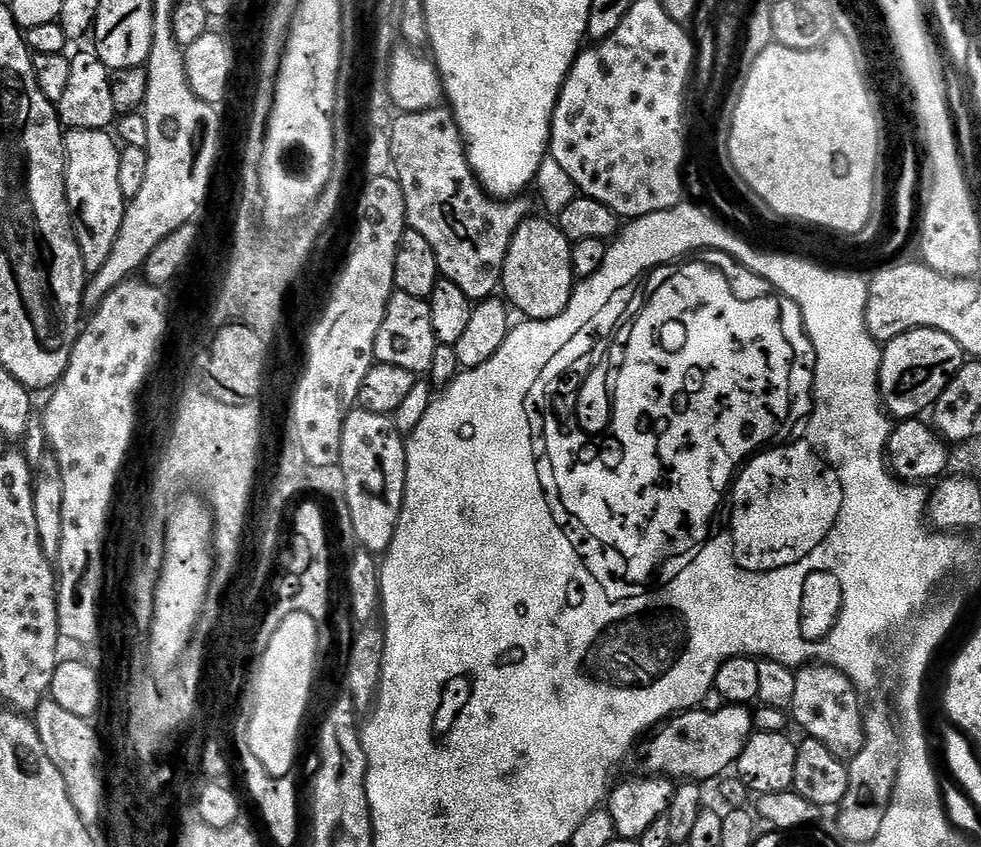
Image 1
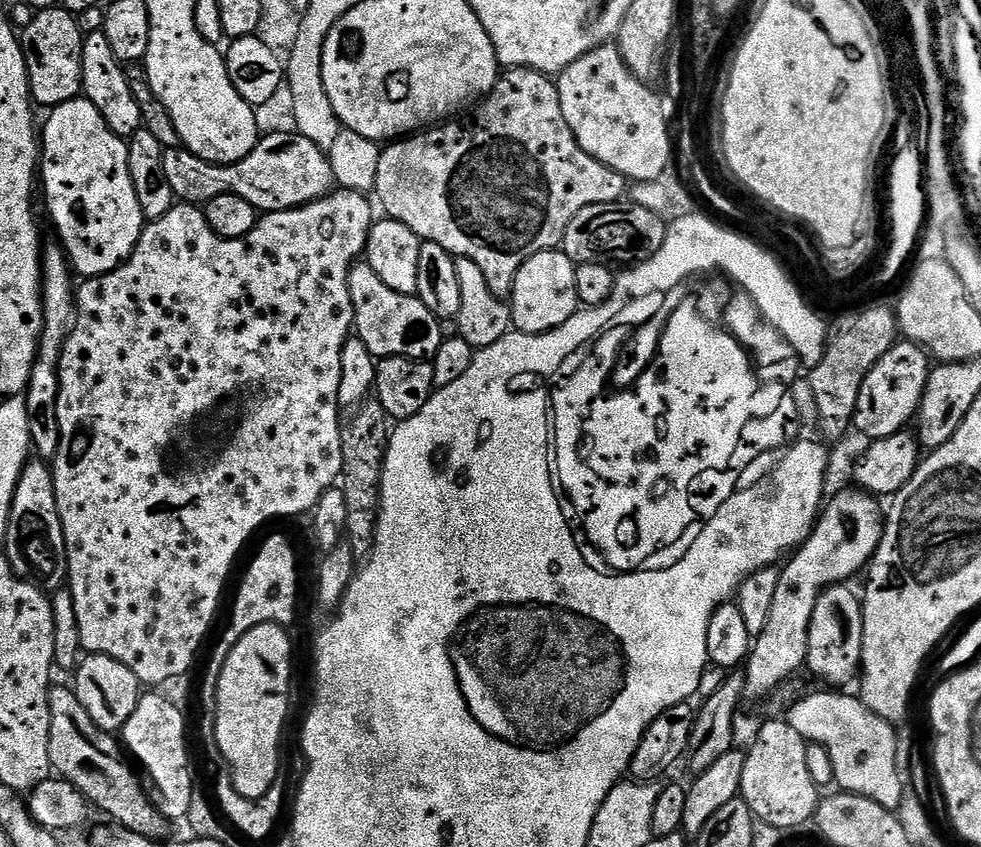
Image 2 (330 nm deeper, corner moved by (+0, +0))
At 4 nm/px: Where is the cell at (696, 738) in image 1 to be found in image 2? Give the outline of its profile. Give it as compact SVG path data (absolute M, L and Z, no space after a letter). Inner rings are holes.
M852 486L831 500L832 497L823 505L808 539L791 553L787 561L789 564L785 563L779 569L774 606L770 606L766 630L753 639L752 650L746 661L744 694L749 701L770 695L779 684L786 683L799 668L805 667L810 618L814 618L814 606L818 606L820 593L830 587L843 585L859 572L861 575L878 550L886 519L881 501Z

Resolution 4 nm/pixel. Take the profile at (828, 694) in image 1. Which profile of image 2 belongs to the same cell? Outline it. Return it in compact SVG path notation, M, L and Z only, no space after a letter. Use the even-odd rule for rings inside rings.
M833 586L820 593L818 606L814 606L814 618L810 618L810 634L808 635L807 671L812 671L824 686L840 686L836 684L848 684L857 679L862 665L862 646L864 645L864 605L861 597L856 596L848 589L848 586Z

